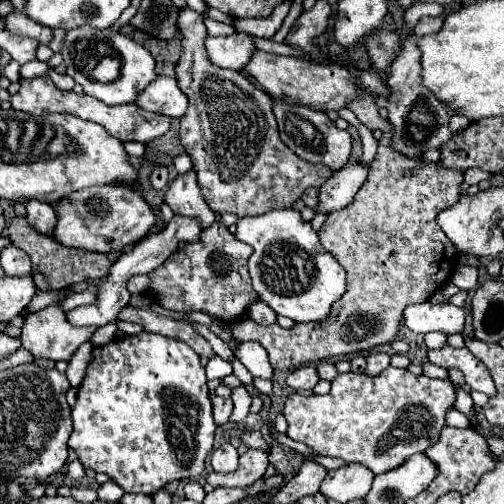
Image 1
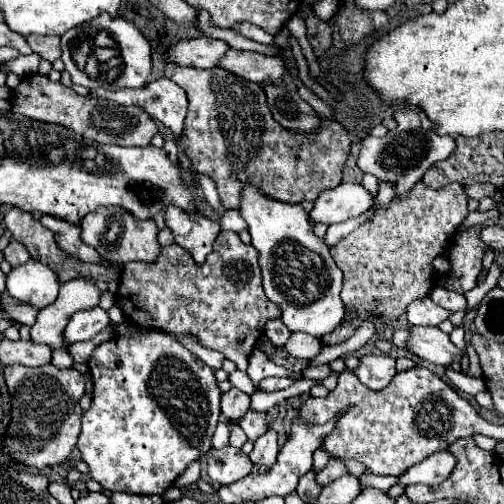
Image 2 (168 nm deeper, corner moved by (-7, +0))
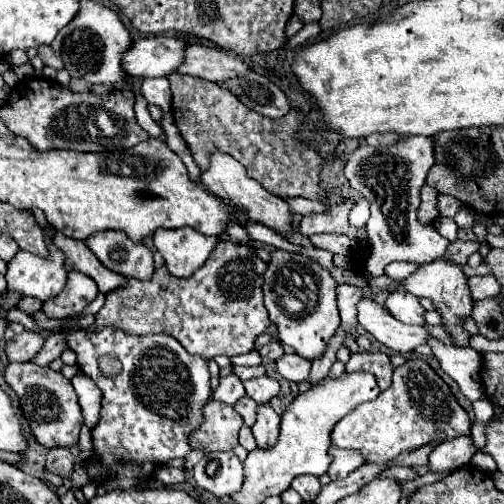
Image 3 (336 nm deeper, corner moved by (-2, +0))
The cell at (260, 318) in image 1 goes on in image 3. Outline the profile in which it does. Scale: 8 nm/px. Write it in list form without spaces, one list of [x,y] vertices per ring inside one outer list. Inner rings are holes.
[[[271,342],[263,348],[259,348],[259,356],[261,358],[269,358],[269,360],[279,360],[283,356],[283,348],[279,342]]]

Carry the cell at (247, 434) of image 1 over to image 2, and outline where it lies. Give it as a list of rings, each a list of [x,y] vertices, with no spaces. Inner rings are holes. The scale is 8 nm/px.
[[[248,410],[248,414],[240,420],[240,426],[242,426],[242,430],[246,432],[248,440],[250,440],[250,442],[256,442],[256,440],[268,430],[266,414],[256,414],[256,412]]]

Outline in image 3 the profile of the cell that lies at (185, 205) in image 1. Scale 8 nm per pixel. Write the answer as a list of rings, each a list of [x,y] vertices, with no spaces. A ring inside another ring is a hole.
[[[191,228],[159,230],[159,234],[153,234],[153,244],[161,252],[167,272],[175,278],[189,278],[203,266],[217,242],[217,238],[207,238]]]

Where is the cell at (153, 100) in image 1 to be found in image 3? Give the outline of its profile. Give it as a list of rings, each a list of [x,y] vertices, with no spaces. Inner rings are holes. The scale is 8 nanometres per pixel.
[[[143,78],[141,94],[149,104],[159,106],[163,112],[171,112],[171,90],[167,78]]]

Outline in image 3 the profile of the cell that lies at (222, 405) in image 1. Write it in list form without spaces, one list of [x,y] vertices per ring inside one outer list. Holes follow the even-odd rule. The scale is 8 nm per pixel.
[[[229,374],[229,376],[221,378],[221,384],[213,392],[215,400],[221,400],[229,406],[233,406],[241,396],[245,396],[245,388],[243,388],[243,382],[235,374]]]

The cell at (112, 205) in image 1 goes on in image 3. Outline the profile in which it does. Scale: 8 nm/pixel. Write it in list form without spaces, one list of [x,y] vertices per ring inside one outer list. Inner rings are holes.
[[[95,234],[85,242],[99,262],[125,278],[147,280],[153,276],[153,252],[139,242],[131,242],[125,234]]]

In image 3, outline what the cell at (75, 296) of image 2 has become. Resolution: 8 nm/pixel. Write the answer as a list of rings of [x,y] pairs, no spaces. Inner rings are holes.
[[[71,270],[67,274],[67,286],[57,296],[43,302],[43,312],[51,318],[79,316],[83,308],[97,296],[97,286],[85,274]]]

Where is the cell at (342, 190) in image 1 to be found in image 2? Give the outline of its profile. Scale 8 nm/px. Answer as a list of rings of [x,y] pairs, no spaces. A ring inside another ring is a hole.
[[[340,182],[336,188],[324,190],[320,198],[314,202],[314,210],[310,218],[314,222],[334,224],[344,222],[348,218],[360,216],[374,204],[370,192],[358,182]]]

